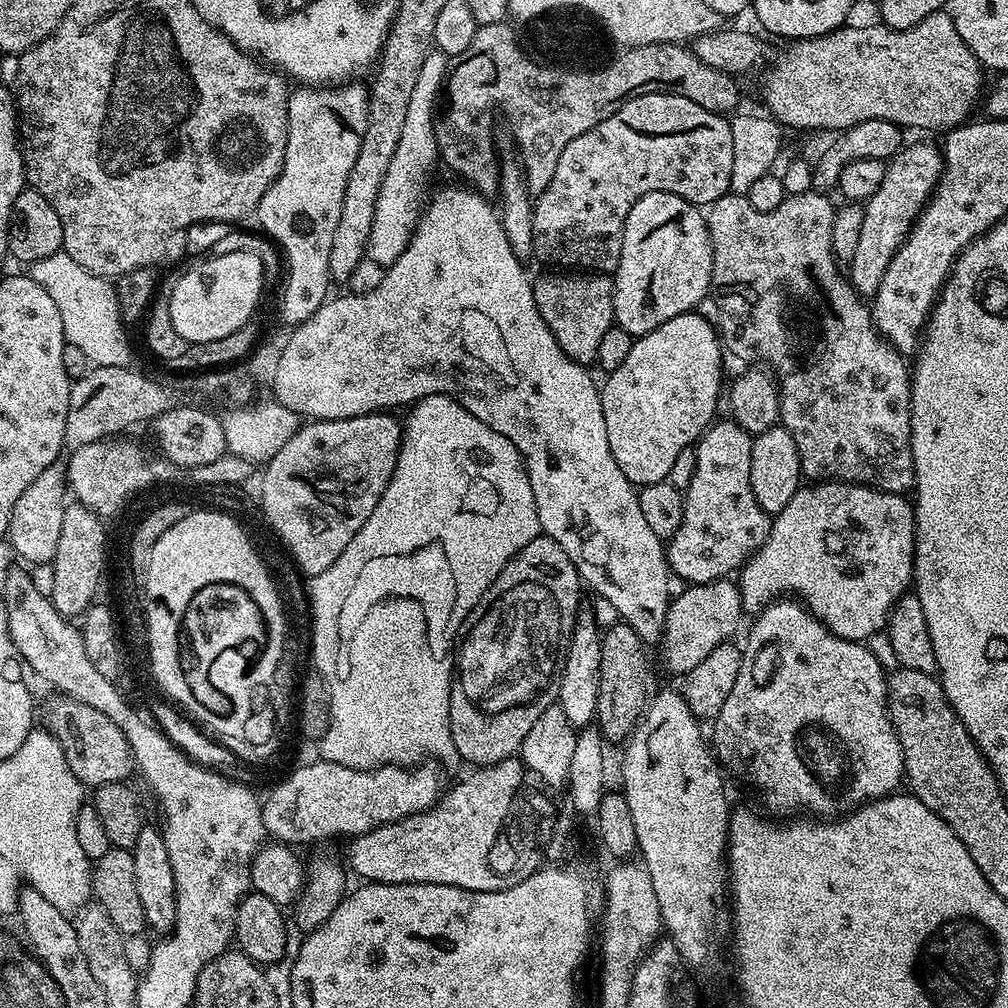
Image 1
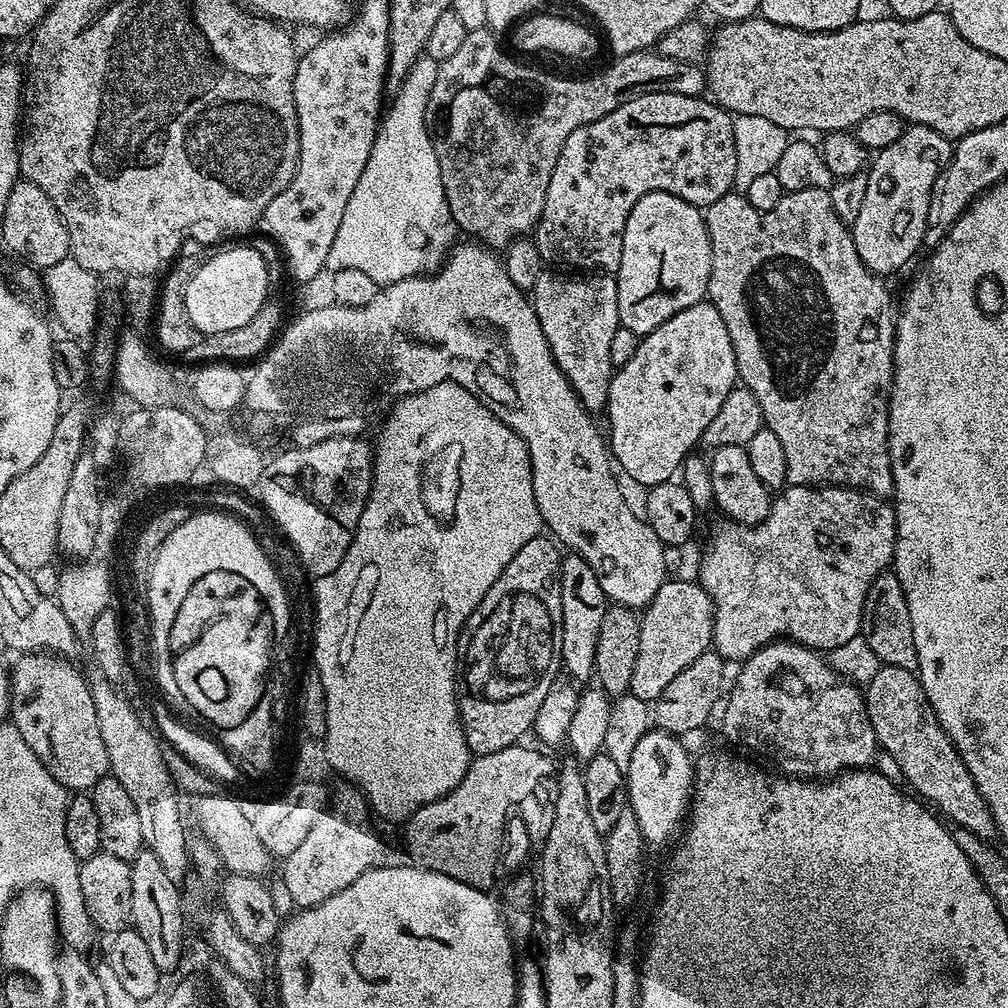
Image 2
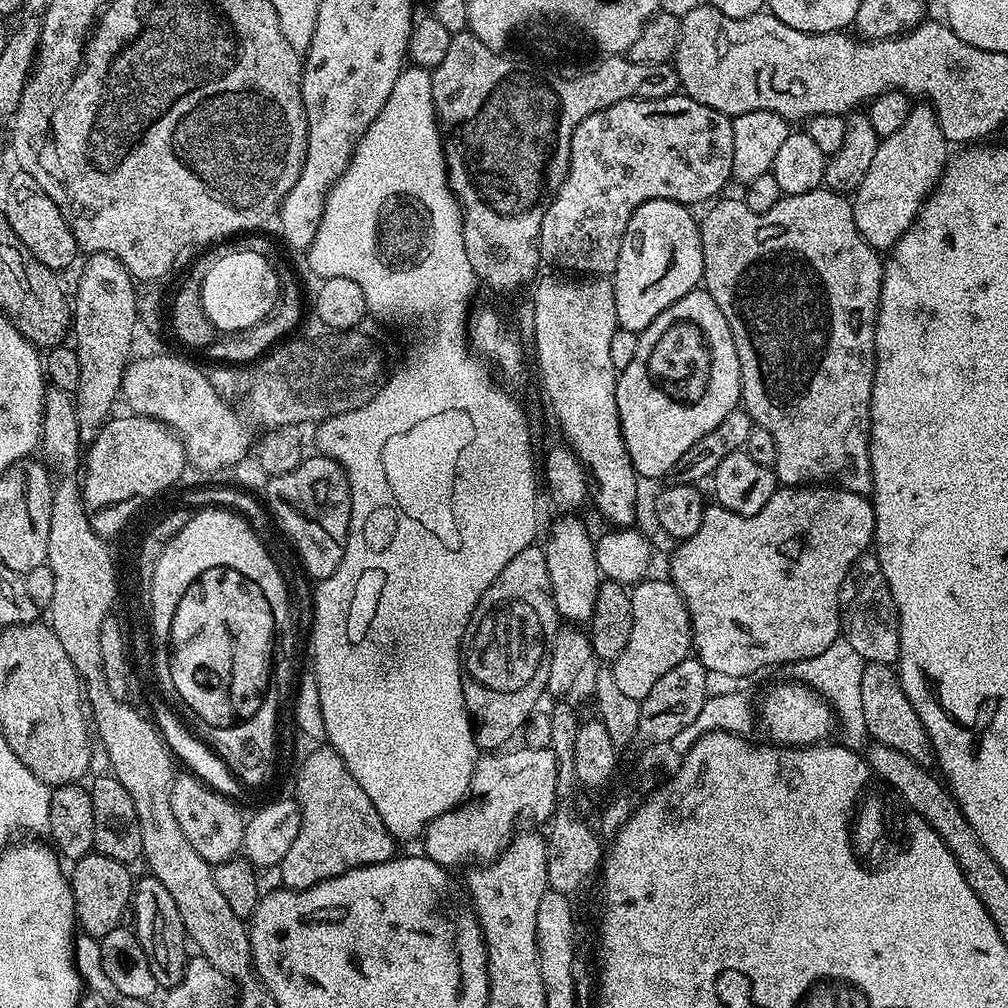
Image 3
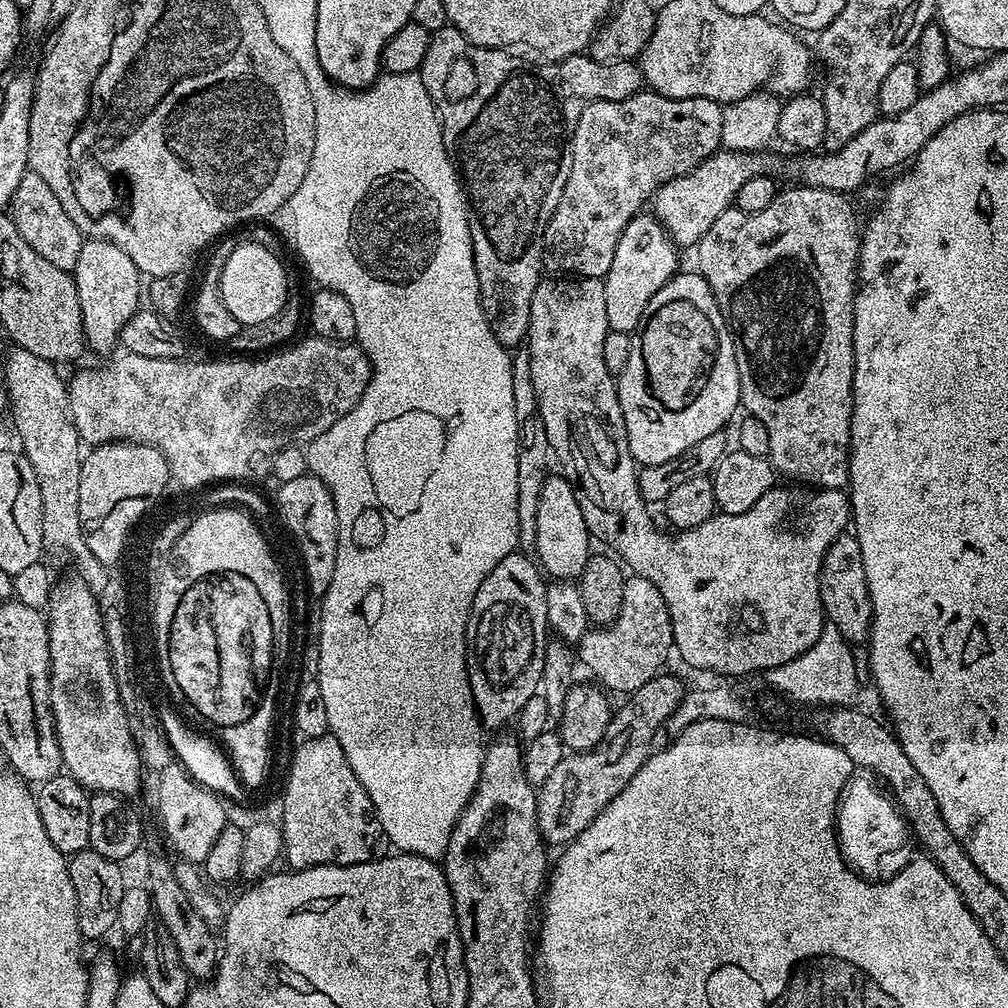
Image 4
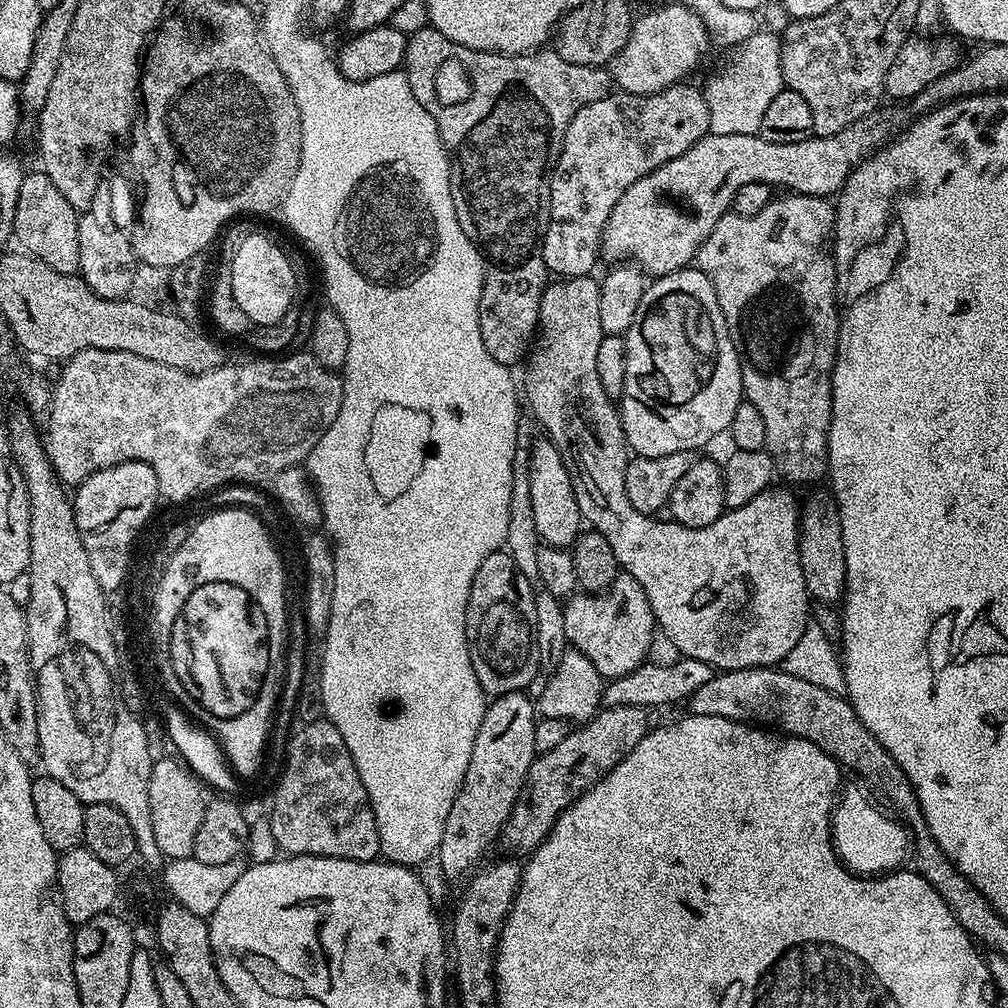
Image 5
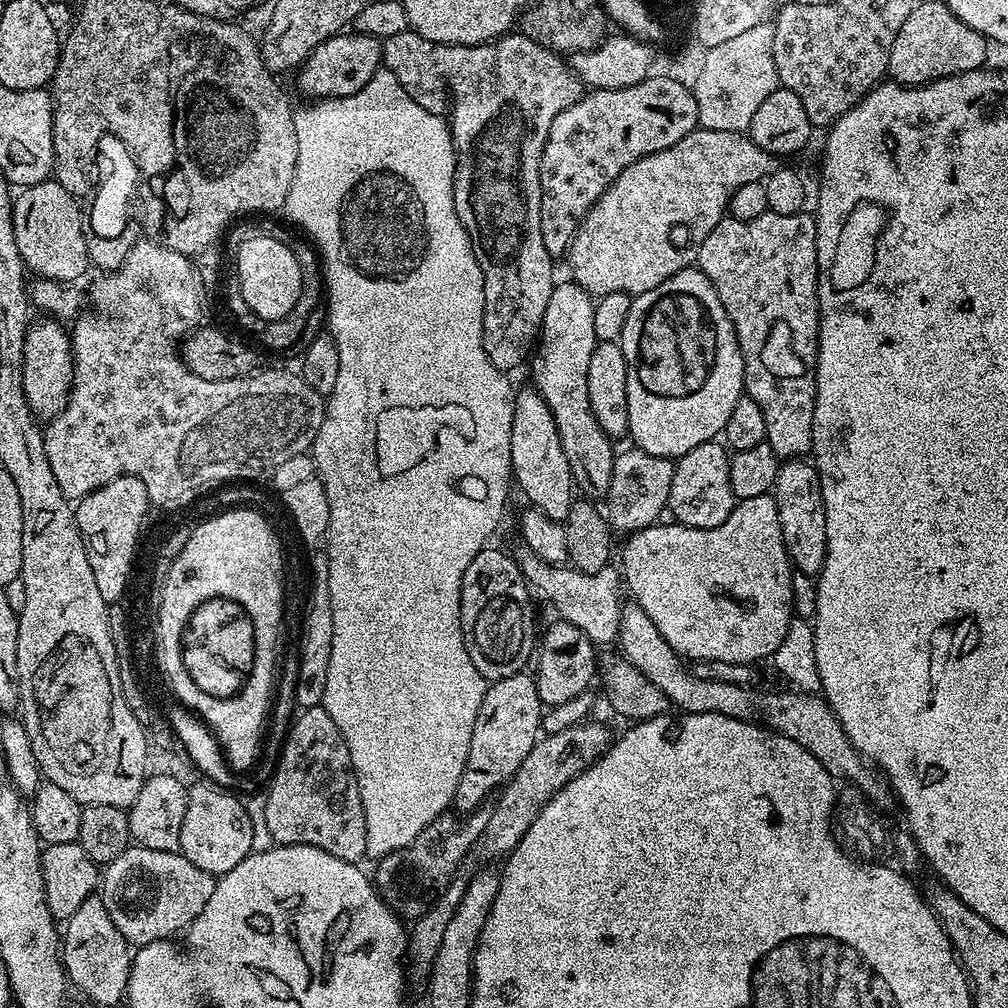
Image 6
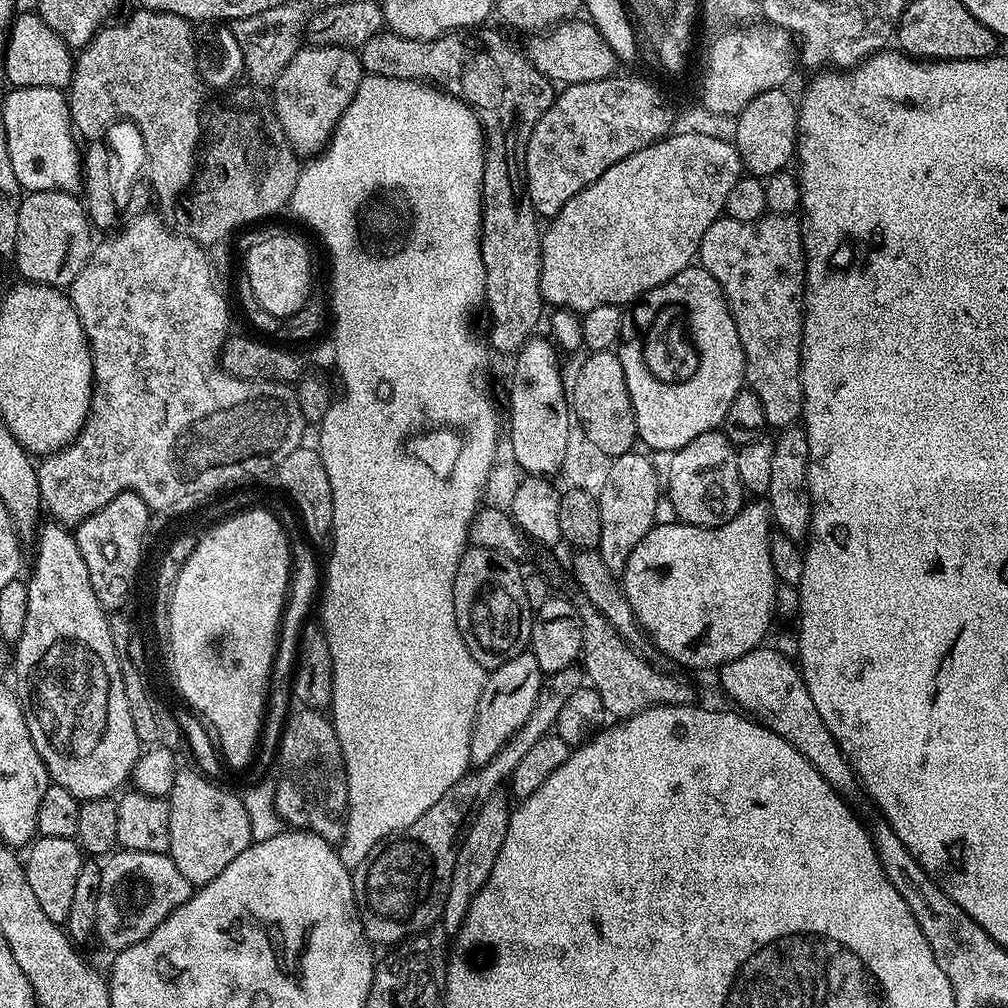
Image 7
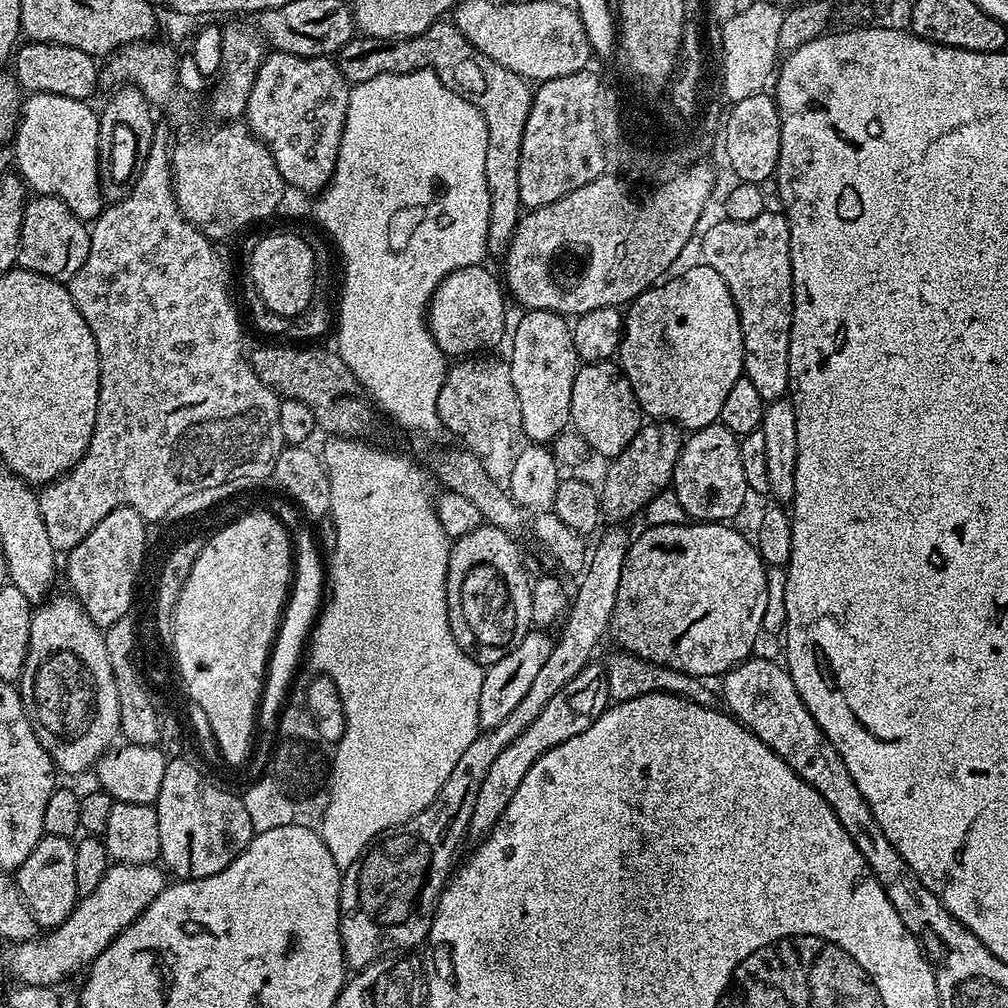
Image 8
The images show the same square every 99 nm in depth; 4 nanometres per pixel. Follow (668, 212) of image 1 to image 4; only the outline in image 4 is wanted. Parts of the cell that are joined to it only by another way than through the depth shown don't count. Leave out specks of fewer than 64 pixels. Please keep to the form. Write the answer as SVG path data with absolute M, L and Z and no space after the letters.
M638 214L622 230L618 246L614 250L614 262L603 277L606 290L606 322L614 332L633 333L646 310L646 302L662 290L662 286L675 276L677 245L668 239L663 228L648 214Z

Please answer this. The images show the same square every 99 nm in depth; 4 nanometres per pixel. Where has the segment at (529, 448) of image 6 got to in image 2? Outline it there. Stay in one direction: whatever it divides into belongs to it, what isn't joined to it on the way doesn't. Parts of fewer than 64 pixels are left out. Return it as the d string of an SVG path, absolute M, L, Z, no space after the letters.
M568 554L560 561L560 593L562 594L562 646L560 662L563 671L573 681L591 681L596 670L598 650L598 629L609 606L602 586L598 586L598 574L590 570L590 562L581 556Z

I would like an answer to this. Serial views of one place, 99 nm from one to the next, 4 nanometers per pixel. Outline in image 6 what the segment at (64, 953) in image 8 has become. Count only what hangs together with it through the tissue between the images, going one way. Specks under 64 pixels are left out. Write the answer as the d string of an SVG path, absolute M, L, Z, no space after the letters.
M129 846L103 869L98 895L122 938L129 946L139 946L175 937L175 932L183 933L206 910L206 902L210 902L216 887L217 877L198 870L194 862L179 852Z

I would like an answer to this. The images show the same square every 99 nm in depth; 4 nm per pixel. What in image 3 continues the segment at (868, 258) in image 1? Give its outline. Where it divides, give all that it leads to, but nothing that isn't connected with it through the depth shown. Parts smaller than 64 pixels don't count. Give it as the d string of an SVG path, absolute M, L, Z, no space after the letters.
M928 100L915 101L903 122L903 128L881 139L869 169L851 195L850 203L854 214L854 224L867 244L877 250L888 250L895 247L902 234L919 215L921 205L936 186L949 158L950 145L938 126L936 108Z

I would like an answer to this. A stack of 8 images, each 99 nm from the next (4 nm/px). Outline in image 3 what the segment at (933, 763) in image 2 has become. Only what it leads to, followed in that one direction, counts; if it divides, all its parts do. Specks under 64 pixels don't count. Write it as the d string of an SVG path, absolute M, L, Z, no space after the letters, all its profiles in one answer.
M874 662L865 663L862 670L862 715L865 718L865 730L875 743L885 744L902 754L906 754L911 760L917 760L919 764L928 766L933 763L934 753L932 743L928 737L928 731L922 726L910 698L906 698L906 690L902 690L897 669L890 664Z

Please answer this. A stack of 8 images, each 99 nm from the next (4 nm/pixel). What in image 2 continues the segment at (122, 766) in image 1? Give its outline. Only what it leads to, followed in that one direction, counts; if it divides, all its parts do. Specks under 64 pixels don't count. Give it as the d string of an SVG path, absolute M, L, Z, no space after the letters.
M34 652L21 655L17 660L20 661L14 666L11 665L10 668L10 687L12 690L10 723L16 727L18 734L22 734L26 746L30 746L30 750L34 750L34 754L38 754L38 758L44 763L46 770L50 770L50 774L54 774L54 778L63 788L69 790L91 790L101 778L109 775L110 769L108 766L106 742L102 742L102 730L98 730L98 714L94 714L94 698L92 697L92 689L88 686L85 673L83 671L81 673L78 672L72 665L70 665L72 663L67 659L61 658L55 654Z

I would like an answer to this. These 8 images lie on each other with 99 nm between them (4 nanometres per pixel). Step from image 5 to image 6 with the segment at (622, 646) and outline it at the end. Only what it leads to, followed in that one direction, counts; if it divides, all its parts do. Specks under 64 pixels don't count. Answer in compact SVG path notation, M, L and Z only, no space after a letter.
M520 546L518 548L517 552L514 552L514 559L520 572L524 575L525 581L535 591L537 588L556 607L555 615L559 619L578 626L578 630L582 630L582 634L590 637L592 643L597 646L617 643L620 634L622 576L617 569L615 572L615 567L603 568L601 572L591 576L571 566L546 562L542 558L538 558L538 554L534 554L534 550L530 550L528 547Z

